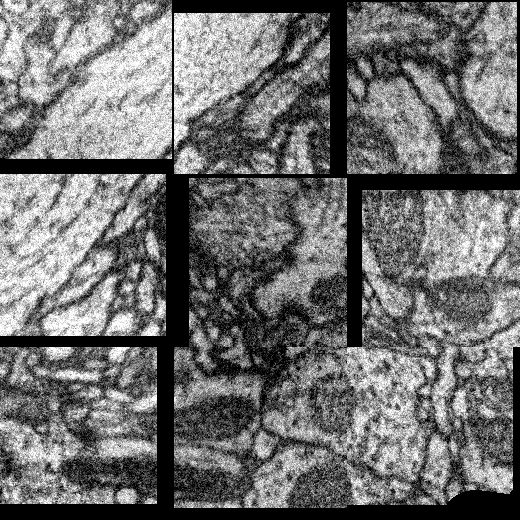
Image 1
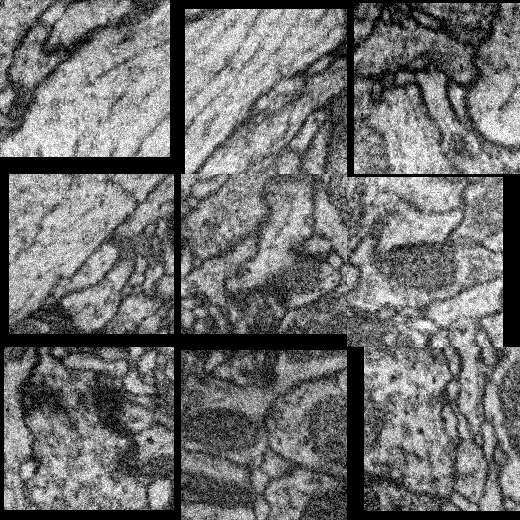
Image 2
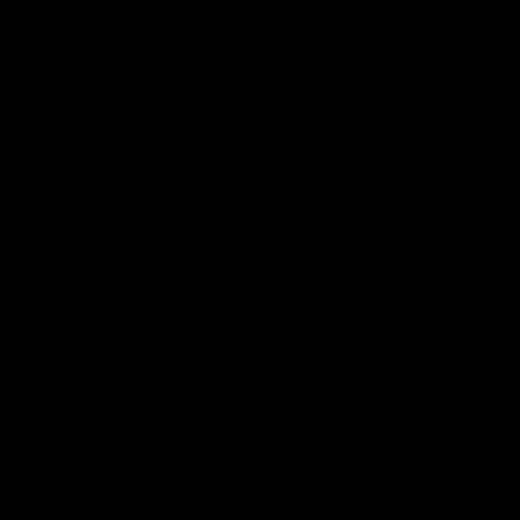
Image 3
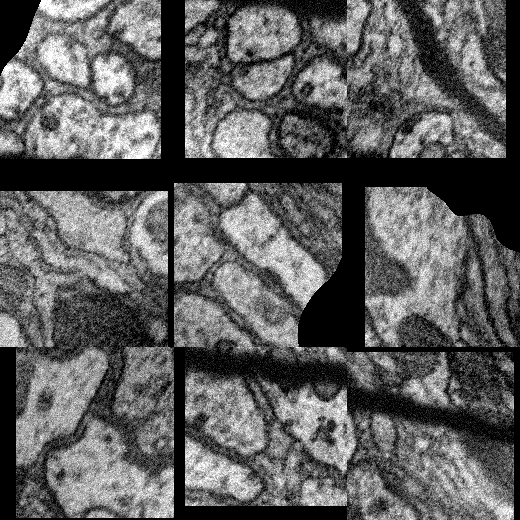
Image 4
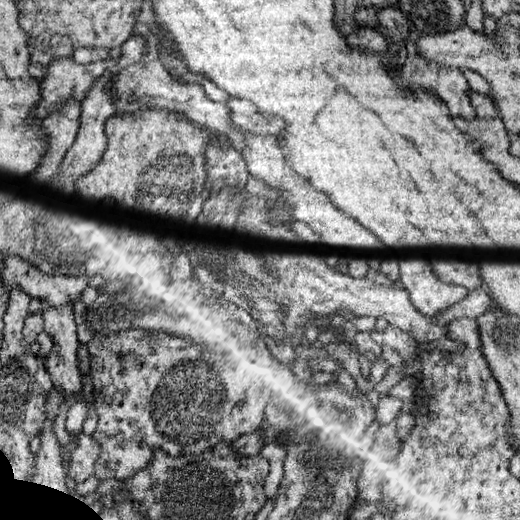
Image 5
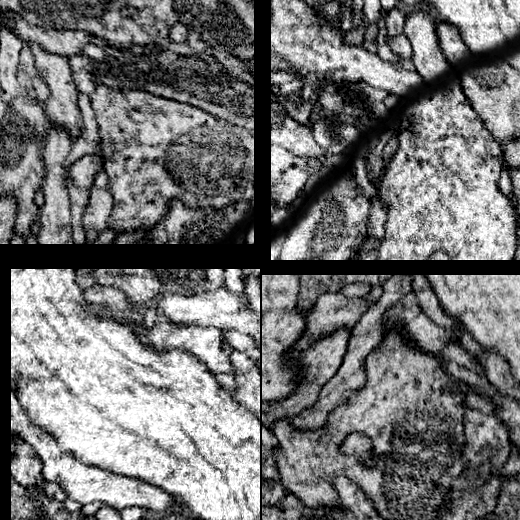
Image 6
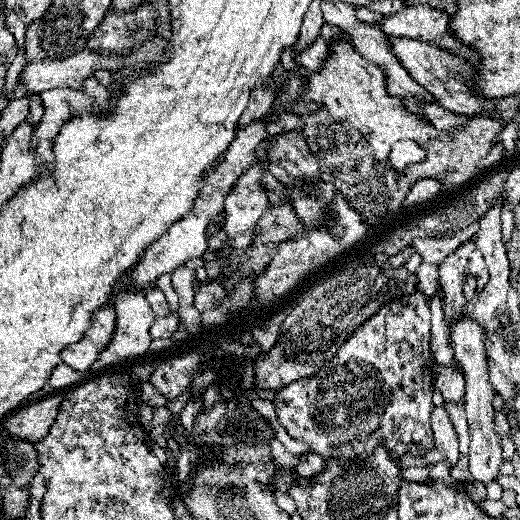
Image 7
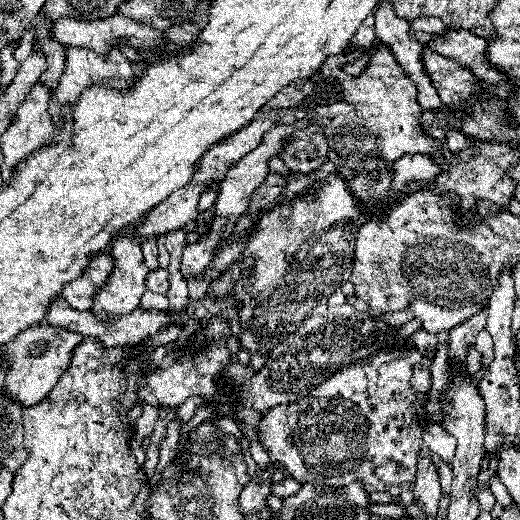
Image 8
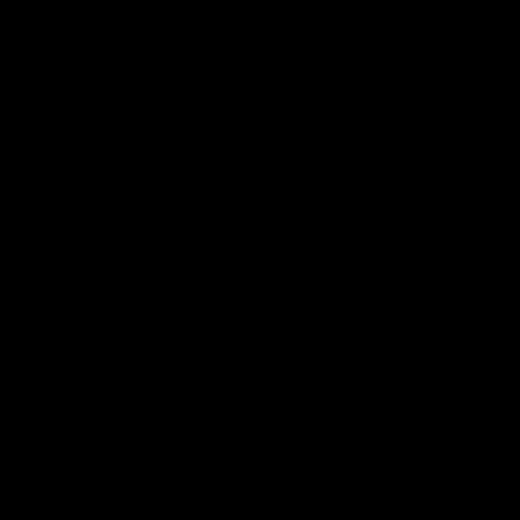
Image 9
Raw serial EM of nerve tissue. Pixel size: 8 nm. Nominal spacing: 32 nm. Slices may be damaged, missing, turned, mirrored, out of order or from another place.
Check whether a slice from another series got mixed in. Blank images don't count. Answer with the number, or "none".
4

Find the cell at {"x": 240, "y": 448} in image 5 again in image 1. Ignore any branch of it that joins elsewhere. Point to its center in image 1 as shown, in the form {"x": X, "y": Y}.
{"x": 264, "y": 445}

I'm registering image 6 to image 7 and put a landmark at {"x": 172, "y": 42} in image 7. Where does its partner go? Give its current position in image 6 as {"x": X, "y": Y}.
{"x": 74, "y": 292}

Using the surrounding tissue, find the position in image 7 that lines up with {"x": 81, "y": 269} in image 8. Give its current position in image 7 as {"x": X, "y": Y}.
{"x": 77, "y": 331}

